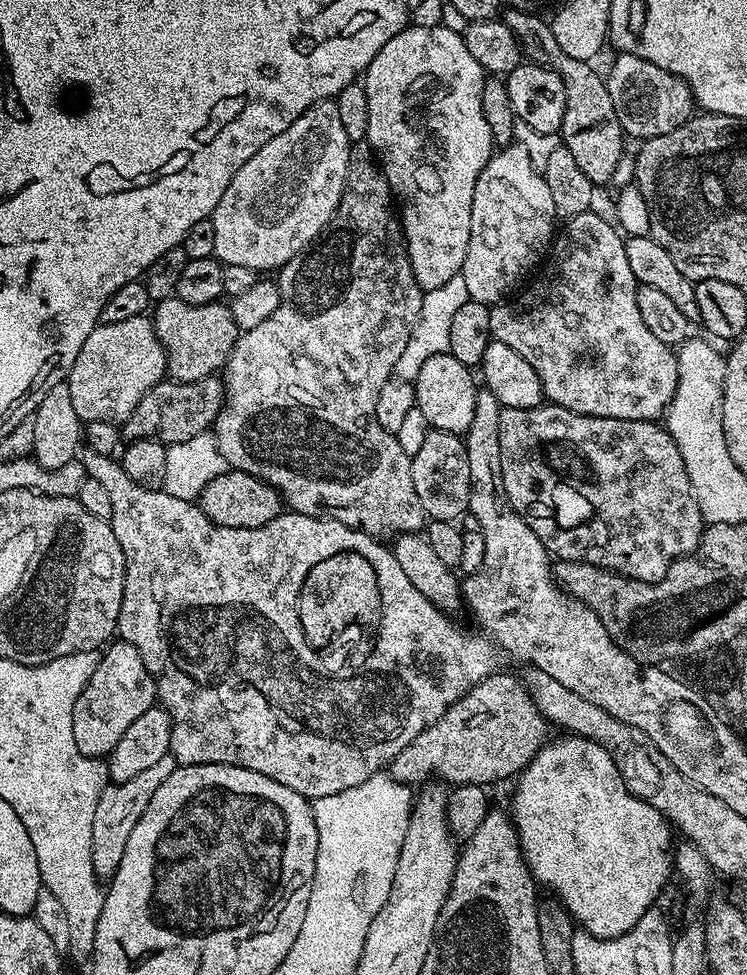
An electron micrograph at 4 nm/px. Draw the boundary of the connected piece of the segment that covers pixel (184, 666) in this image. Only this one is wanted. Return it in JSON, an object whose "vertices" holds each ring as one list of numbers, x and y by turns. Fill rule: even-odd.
{"vertices":[[85,447,79,453,78,459,84,464,85,477,100,482,110,494,110,510,112,515,110,523,114,530,114,538,118,538,118,546,122,546,122,554,124,555,124,565,126,566,126,574,124,575,124,593,122,594,122,610,118,614,118,622,116,630,119,639,123,643,134,646,134,650,138,650,138,654,142,654,142,662,146,666,146,670,150,670,150,674,156,679,156,698,159,707,164,708,172,719,172,729,170,730,170,746,169,753,176,759,177,765,185,764,229,764,230,766,238,766,246,770,254,770,258,774,262,774,266,778,274,778,274,782,282,782,282,786,290,786,290,790,294,790,298,794,307,796,309,801,317,800,318,798,326,798,330,794,338,794,347,788,358,786,362,782,366,782,366,778,370,778,373,774,381,771,385,766,391,765,392,760,398,754,402,754,402,750,406,750,406,746,410,746,410,742,414,742,414,738,418,738,418,734,422,734,422,730,426,730,438,718,442,718,442,714,446,714,448,707,454,702,458,702,469,692,472,687,478,682,482,682,487,676,492,675,497,671,496,652,492,649,492,644,488,640,483,640,480,636,471,636,468,632,463,632,454,621,451,620,449,613,445,609,440,608,434,602,430,602,430,598,425,598,414,585,411,584,410,578,406,578,406,574,402,571,402,566,398,566,398,558,394,558,391,547,387,543,381,542,375,536,369,536,366,532,359,532,357,528,346,526,337,520,329,520,318,516,307,516,306,514,298,514,291,510,281,511,279,516,275,516,270,522,266,522,266,526,258,526,257,528,231,528,230,526,217,526,210,518,206,518,206,514,200,509,199,503,191,500,183,500,182,498,174,498,170,494,166,494,163,490,154,488,144,488,140,484,135,484,126,474,126,470,120,465,119,459,107,456,106,454,98,454,94,449],[328,556,328,560,338,558,340,556,356,556,360,560,364,560,368,564,368,568,372,570,374,576,374,586,380,586,380,590,376,592,376,608,370,616,364,618,350,618,346,620,342,626,332,626,328,630,328,622,326,622,326,630,324,630,324,622,316,622,320,618,304,618,302,616,302,594,304,594,304,574,306,570,314,564,316,568,320,564,324,564,324,558]]}

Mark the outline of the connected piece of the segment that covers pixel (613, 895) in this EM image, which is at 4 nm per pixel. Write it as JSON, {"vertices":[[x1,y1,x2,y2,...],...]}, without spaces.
{"vertices":[[564,734,562,736,564,737,561,740,549,739,539,754,533,757,527,768,519,773,518,779,515,781,515,783,517,782,516,793,512,796,510,819,516,826,516,833,520,839,520,852,524,855,524,861,527,862,528,868,532,872,532,879,536,881,537,885,544,887,545,884,546,887,556,891,553,892,555,899,564,903,566,911,571,914,573,921,583,931,600,940,609,940,626,934,638,923,642,914,646,914,648,907,644,904,644,896,648,896,648,892,652,892,652,888,644,888,644,884,656,884,656,876,667,876,664,872,664,844,656,844,656,836,660,836,660,820,664,815,633,794,631,787,620,777,620,768,614,762,611,753,603,745,579,735]]}

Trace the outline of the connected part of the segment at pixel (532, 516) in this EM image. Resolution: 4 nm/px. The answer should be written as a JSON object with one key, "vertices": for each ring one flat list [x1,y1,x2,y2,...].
{"vertices":[[542,402,537,408,501,408,498,418,498,442,502,446,502,482,506,486,506,498,517,514,528,523,530,530,538,534,538,538,553,557,560,560,585,560,587,564,609,568,627,579,656,584,668,573,675,560,689,556,700,545,706,521,700,512,696,495,692,492,692,483,686,474,686,462,682,462,682,454,667,427,651,420,579,416,577,412,571,412,557,404]]}

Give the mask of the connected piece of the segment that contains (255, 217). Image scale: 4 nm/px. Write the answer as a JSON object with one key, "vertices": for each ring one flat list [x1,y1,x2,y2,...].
{"vertices":[[335,99,320,100,317,104,312,104,308,107,289,128,282,130,282,134,270,138,270,142,266,142,266,146,262,146,262,150,258,150,258,154,254,154,254,158,250,158,246,162,246,166,242,166,242,170,238,170,238,174,234,174,234,178,230,178,230,186,226,186,226,194,222,194,222,202,218,202,218,206,210,217,214,226,213,250,215,259,219,260,223,265,246,266,252,268,257,274,268,274,271,273,268,272,271,268,279,270,284,267,286,262,290,262,290,258,294,258,299,252,303,252,309,244,319,238,325,226,330,222,332,215,338,210,340,199,346,186,346,178,348,177,351,149,352,144,348,139,346,129,342,127]]}

